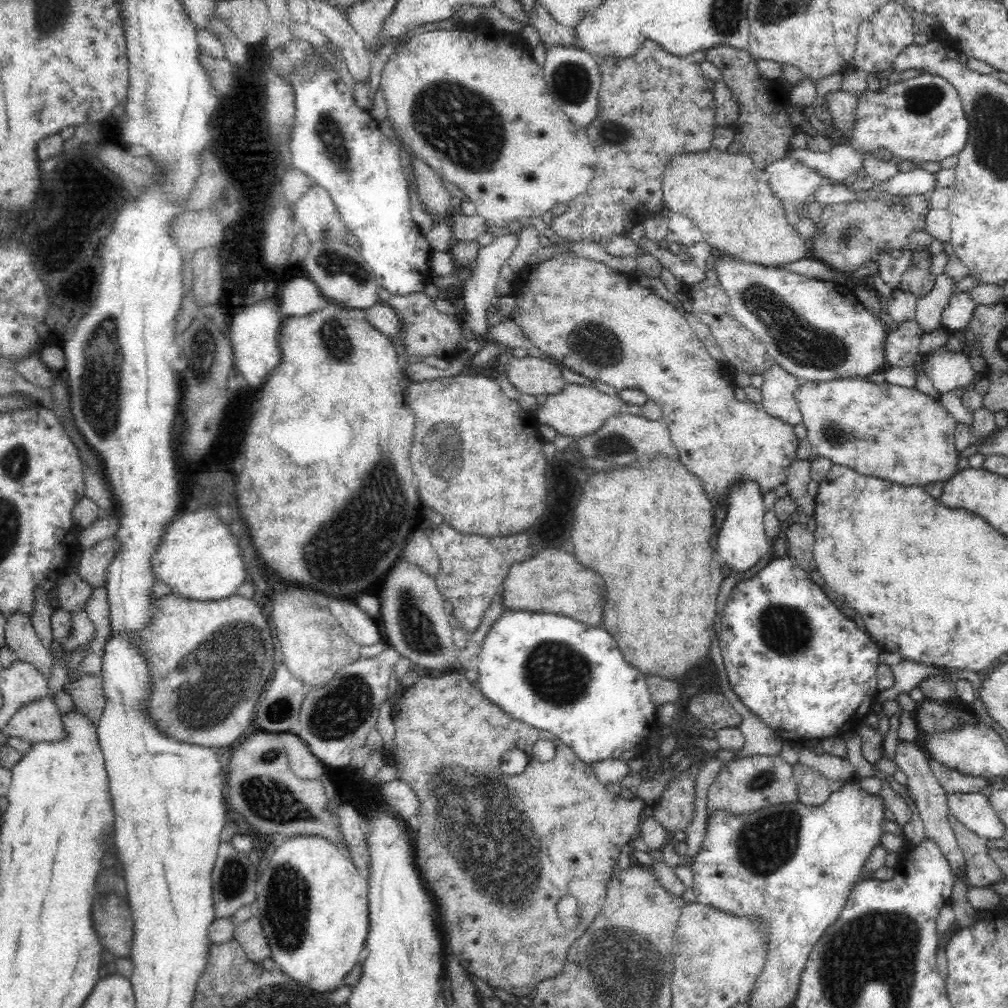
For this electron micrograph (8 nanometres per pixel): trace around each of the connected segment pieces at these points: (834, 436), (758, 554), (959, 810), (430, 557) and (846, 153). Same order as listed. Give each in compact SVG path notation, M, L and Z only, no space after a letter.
M862 377L810 382L799 379L794 398L808 429L813 454L864 476L903 486L926 487L957 472L954 417L939 400L916 387L876 384Z
M752 481L740 482L732 486L728 499L728 511L724 524L716 531L717 558L730 567L731 572L743 573L760 562L771 548L763 525L766 514L763 504L764 493L760 491L760 485Z
M947 793L947 805L949 812L980 838L986 840L1003 838L1006 828L985 795Z
M424 528L424 530L412 532L404 548L404 558L420 566L431 578L435 579L436 574L440 572L440 559L430 544L428 530L429 528Z
M847 142L834 145L830 152L814 152L810 149L790 149L786 156L806 164L820 176L844 181L850 174L858 172L863 165L860 156Z

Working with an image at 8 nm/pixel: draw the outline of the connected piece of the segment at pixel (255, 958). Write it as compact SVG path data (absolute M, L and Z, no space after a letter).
M258 916L236 925L233 939L241 945L243 952L252 962L260 964L271 955Z

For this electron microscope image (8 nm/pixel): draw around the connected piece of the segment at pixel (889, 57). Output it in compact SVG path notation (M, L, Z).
M895 1L888 2L875 14L866 18L857 35L854 66L867 73L880 73L892 66L895 58L912 42L915 34L913 19L906 13L903 6Z

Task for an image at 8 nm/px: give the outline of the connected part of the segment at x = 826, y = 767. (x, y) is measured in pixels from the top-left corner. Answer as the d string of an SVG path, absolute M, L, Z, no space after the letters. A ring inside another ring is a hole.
M791 742L791 746L799 754L798 762L810 767L810 769L824 773L829 780L845 782L845 780L854 776L854 768L846 757L840 758L826 753L817 755L808 749L804 749L801 742Z

